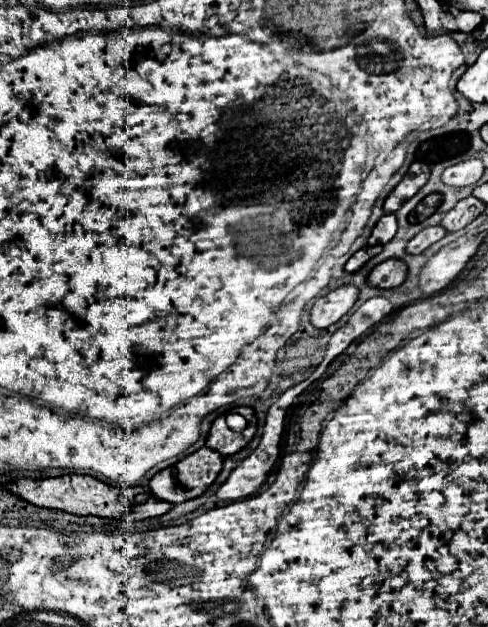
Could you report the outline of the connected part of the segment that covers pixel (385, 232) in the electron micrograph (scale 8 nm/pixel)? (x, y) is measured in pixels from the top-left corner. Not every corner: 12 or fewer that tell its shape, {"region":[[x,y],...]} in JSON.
{"region":[[384,215],[368,245],[386,245],[398,231],[396,215]]}

